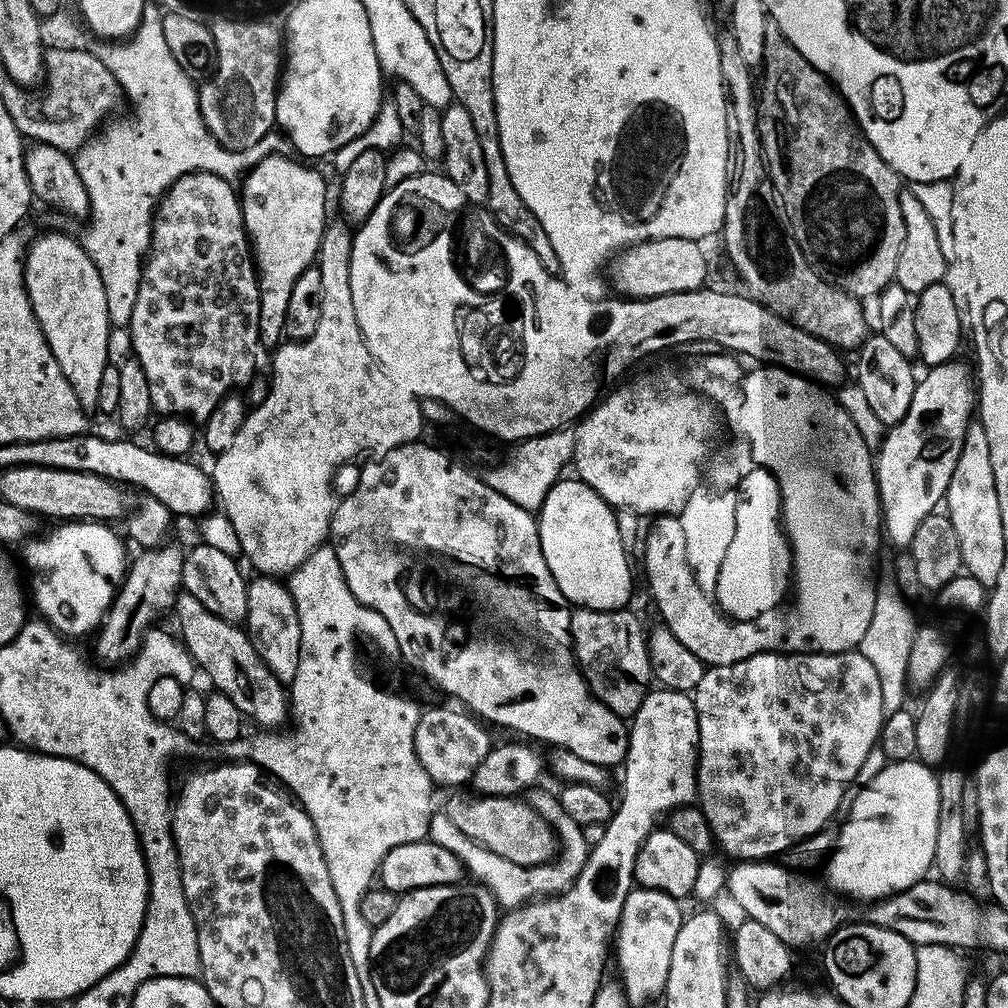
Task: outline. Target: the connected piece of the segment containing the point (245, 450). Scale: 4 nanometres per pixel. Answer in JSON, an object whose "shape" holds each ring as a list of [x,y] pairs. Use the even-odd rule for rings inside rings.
{"shape":[[[329,223],[324,230],[324,236],[320,239],[320,250],[318,253],[318,267],[322,274],[322,294],[320,295],[320,317],[318,318],[318,328],[314,334],[310,334],[308,340],[294,340],[284,342],[275,349],[272,356],[272,381],[268,384],[268,393],[264,396],[264,401],[256,409],[249,411],[241,429],[234,436],[234,442],[227,446],[226,450],[215,457],[216,465],[210,468],[210,477],[214,489],[215,499],[220,502],[222,512],[228,517],[229,522],[234,526],[238,534],[238,542],[241,543],[243,559],[248,559],[256,567],[257,573],[274,576],[277,578],[287,577],[296,571],[302,562],[315,548],[321,547],[329,539],[330,529],[332,527],[333,505],[330,503],[323,504],[320,499],[328,492],[328,483],[332,480],[332,475],[336,472],[339,464],[344,464],[347,460],[355,458],[359,452],[364,452],[367,448],[380,448],[387,450],[397,448],[403,444],[410,444],[421,439],[420,431],[426,428],[424,415],[420,413],[420,400],[411,396],[406,389],[398,386],[384,373],[383,368],[376,363],[376,360],[370,354],[366,342],[360,333],[358,322],[354,318],[354,302],[350,298],[350,254],[352,253],[353,229],[347,223],[342,224]]]}

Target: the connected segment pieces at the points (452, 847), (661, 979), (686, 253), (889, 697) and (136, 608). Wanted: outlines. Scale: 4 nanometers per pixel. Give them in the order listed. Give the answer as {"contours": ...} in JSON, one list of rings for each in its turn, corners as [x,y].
{"contours":[[[[540,792],[536,797],[531,798],[530,804],[543,820],[547,820],[555,828],[559,852],[551,862],[529,868],[518,866],[490,850],[486,850],[478,842],[474,842],[469,836],[462,834],[462,830],[455,828],[446,818],[433,819],[432,823],[428,825],[428,836],[432,843],[450,850],[450,854],[454,854],[460,859],[467,875],[475,878],[485,888],[489,888],[496,897],[497,905],[508,910],[518,908],[521,904],[527,904],[529,900],[543,898],[549,894],[559,894],[565,888],[569,888],[578,878],[578,874],[582,874],[582,866],[587,862],[590,851],[590,840],[584,837],[585,829],[576,824],[574,818],[570,818],[570,814],[564,812],[555,795],[547,796],[546,793]]],[[[633,887],[626,894],[619,925],[614,933],[616,964],[620,967],[618,983],[625,1000],[635,1006],[643,1000],[663,997],[666,978],[670,974],[670,954],[674,951],[674,938],[682,926],[686,912],[680,909],[677,897],[653,888]]],[[[671,236],[661,240],[644,240],[616,253],[611,261],[612,284],[617,293],[628,298],[647,298],[685,292],[705,287],[708,276],[708,260],[695,239]]],[[[883,565],[877,579],[874,613],[859,646],[860,655],[864,656],[875,668],[879,685],[882,686],[882,704],[885,713],[892,713],[904,705],[908,691],[908,668],[910,647],[916,637],[918,621],[909,607],[907,599],[901,595],[892,575],[891,565]]],[[[171,542],[155,550],[144,550],[136,561],[131,561],[124,582],[120,585],[116,599],[112,601],[99,629],[100,641],[96,652],[105,660],[105,665],[120,666],[135,656],[144,641],[144,633],[157,623],[164,611],[175,605],[176,597],[181,591],[182,566],[185,549]]]]}

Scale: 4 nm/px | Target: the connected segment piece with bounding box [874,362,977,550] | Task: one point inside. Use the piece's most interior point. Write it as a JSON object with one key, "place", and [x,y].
{"place":[914,463]}

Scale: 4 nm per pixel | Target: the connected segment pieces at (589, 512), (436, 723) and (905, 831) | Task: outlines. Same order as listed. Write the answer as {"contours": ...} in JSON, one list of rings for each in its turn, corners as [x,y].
{"contours":[[[[578,478],[571,479],[557,480],[540,507],[538,523],[542,554],[546,558],[546,566],[550,566],[550,574],[554,574],[554,582],[558,590],[562,590],[569,605],[599,612],[613,612],[625,607],[631,601],[634,591],[632,568],[628,565],[630,552],[622,544],[616,520],[618,516],[612,505],[603,500],[586,482]]],[[[425,707],[414,730],[414,750],[418,754],[418,762],[436,786],[445,784],[452,788],[455,784],[467,785],[494,744],[494,740],[488,737],[489,729],[477,717],[456,708]]],[[[911,758],[888,762],[857,794],[851,797],[848,821],[839,825],[835,845],[827,857],[828,884],[831,891],[856,902],[885,900],[925,879],[933,871],[934,838],[938,838],[938,782],[939,775],[929,765]]]]}

